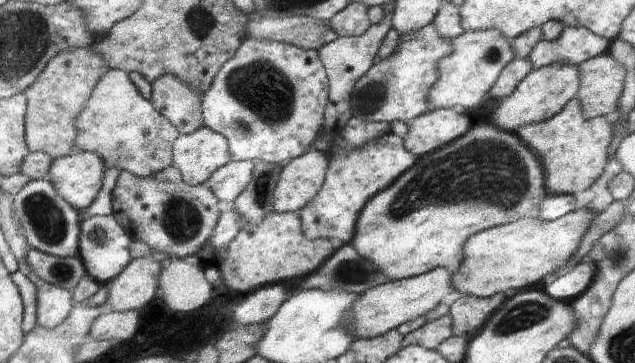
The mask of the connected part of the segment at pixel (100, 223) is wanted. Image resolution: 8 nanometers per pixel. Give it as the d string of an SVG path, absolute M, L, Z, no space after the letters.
M113 212L108 215L95 215L82 221L80 256L86 263L89 274L103 284L110 284L122 275L125 266L129 266L129 236L123 232L123 224Z

